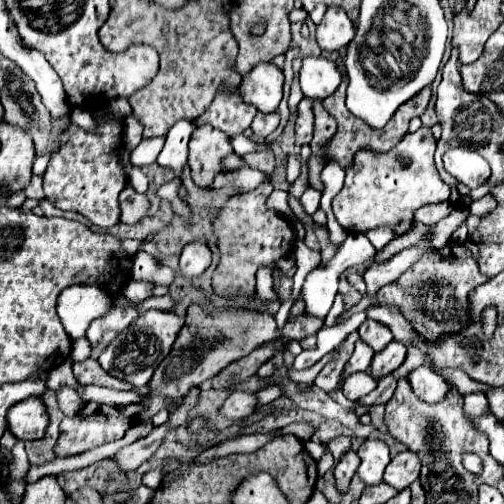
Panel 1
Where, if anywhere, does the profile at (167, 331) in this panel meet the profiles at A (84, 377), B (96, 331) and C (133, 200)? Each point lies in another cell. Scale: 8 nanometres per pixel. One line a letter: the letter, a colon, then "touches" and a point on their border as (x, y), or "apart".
A: touches (110, 373)
B: touches (127, 326)
C: apart

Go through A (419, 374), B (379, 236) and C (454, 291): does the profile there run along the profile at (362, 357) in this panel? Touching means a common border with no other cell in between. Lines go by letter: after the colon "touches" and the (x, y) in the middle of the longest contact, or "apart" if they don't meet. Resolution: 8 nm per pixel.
A: apart
B: apart
C: apart

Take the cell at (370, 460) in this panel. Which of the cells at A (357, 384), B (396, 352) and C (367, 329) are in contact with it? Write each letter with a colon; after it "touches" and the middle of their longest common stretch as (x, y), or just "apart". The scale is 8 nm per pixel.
A: apart
B: apart
C: apart

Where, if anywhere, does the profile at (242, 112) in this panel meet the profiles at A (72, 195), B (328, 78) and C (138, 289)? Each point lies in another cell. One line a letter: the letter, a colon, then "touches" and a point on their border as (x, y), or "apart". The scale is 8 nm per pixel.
A: apart
B: apart
C: apart

